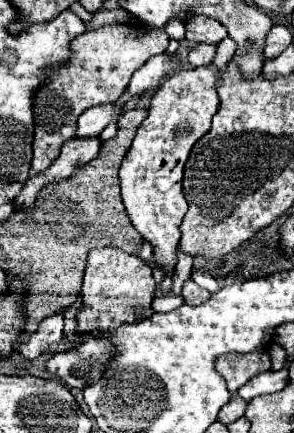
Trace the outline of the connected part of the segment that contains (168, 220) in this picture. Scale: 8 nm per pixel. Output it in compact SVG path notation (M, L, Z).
M227 37L217 45L215 61L211 61L211 65L177 71L161 85L161 89L153 95L149 115L137 129L131 149L127 151L119 169L121 197L127 215L141 237L153 245L155 261L167 271L167 275L173 273L177 263L175 251L181 237L179 225L187 213L187 201L181 189L183 167L195 141L201 139L211 127L211 119L219 107L219 73L227 67L235 55L235 49L235 41Z

